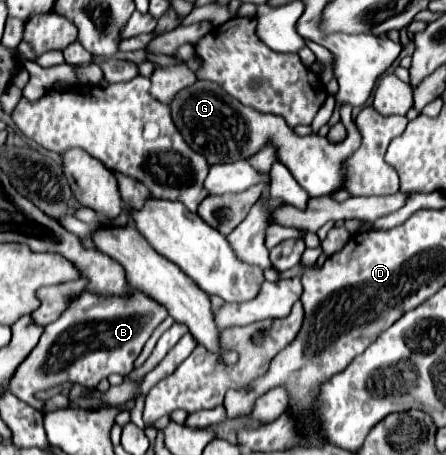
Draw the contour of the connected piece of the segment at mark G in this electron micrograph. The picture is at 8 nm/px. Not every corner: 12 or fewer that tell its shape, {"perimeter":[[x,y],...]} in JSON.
{"perimeter":[[196,80],[172,100],[172,120],[208,164],[246,160],[272,140],[312,198],[346,184],[348,136],[300,138],[284,118],[254,112]]}

